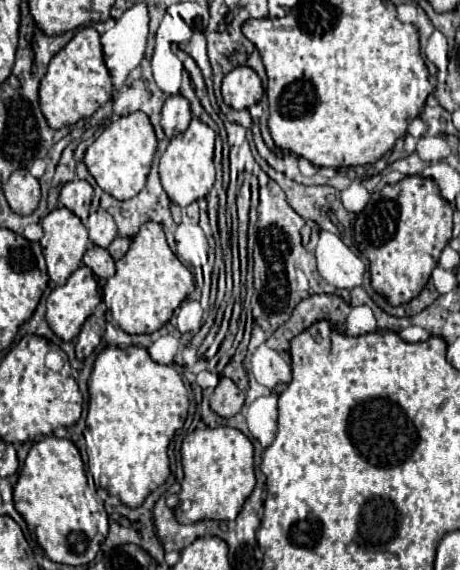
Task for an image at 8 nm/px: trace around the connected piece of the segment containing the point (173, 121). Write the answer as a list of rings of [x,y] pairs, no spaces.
[[[173,95],[165,101],[163,105],[163,119],[161,119],[161,127],[167,135],[167,139],[173,139],[177,133],[183,133],[189,127],[191,121],[191,111],[189,111],[189,103],[185,97],[181,95]]]

